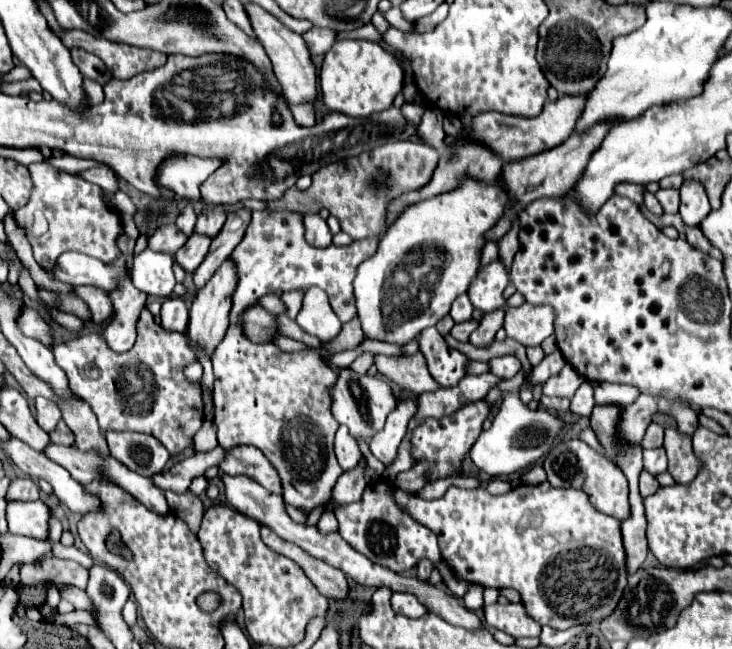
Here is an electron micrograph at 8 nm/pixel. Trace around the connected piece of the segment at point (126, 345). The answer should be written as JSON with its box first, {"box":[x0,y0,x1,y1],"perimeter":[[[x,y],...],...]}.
{"box":[104,284,146,352],"perimeter":[[[124,284],[118,292],[110,292],[114,318],[104,328],[108,346],[116,352],[126,352],[136,340],[136,318],[146,306],[146,294],[136,290],[132,284]]]}

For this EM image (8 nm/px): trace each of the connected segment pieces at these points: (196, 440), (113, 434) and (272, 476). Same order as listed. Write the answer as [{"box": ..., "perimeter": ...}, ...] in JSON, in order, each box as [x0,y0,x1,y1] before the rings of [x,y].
[{"box":[192,420,218,452],"perimeter":[[[204,420],[202,430],[192,436],[192,448],[194,448],[194,452],[210,452],[216,446],[218,446],[216,424],[212,420]]]},{"box":[104,430,170,476],"perimeter":[[[108,430],[104,436],[110,456],[120,460],[130,470],[142,476],[152,476],[166,468],[170,452],[154,436],[128,430]]]},{"box":[218,446,282,494],"perimeter":[[[242,446],[236,450],[228,450],[226,460],[218,468],[230,476],[246,474],[258,484],[262,484],[268,492],[282,494],[282,482],[280,482],[280,476],[276,474],[276,468],[254,446]]]}]

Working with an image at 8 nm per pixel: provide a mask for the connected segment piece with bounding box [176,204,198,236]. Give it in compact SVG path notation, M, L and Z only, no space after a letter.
M188 204L188 206L182 210L182 214L178 216L176 226L180 226L180 230L184 230L184 232L190 236L190 234L194 232L194 224L196 224L196 220L198 220L198 216L196 216L194 208Z

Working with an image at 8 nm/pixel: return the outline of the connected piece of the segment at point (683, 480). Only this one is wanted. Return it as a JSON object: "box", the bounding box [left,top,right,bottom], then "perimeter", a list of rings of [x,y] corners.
{"box":[664,428,702,484],"perimeter":[[[666,428],[664,450],[668,454],[668,472],[678,484],[688,484],[702,468],[702,460],[694,454],[692,438],[678,428]]]}

